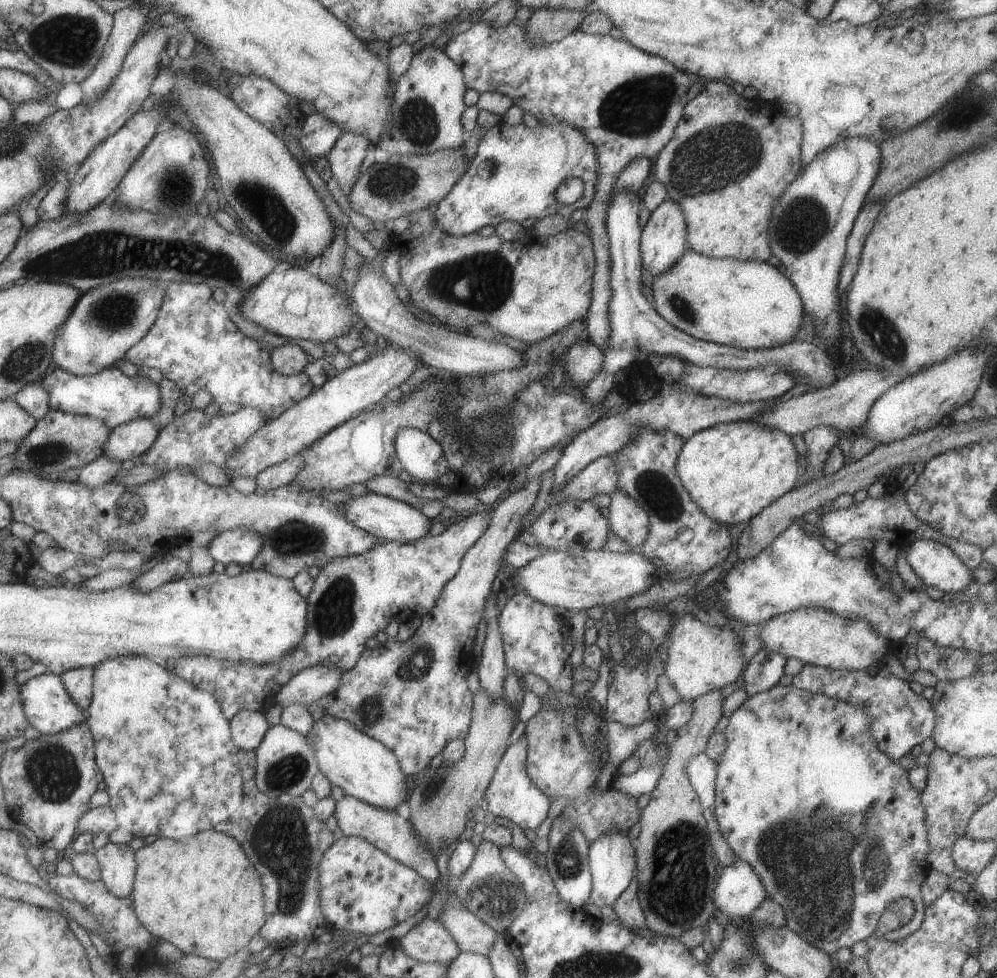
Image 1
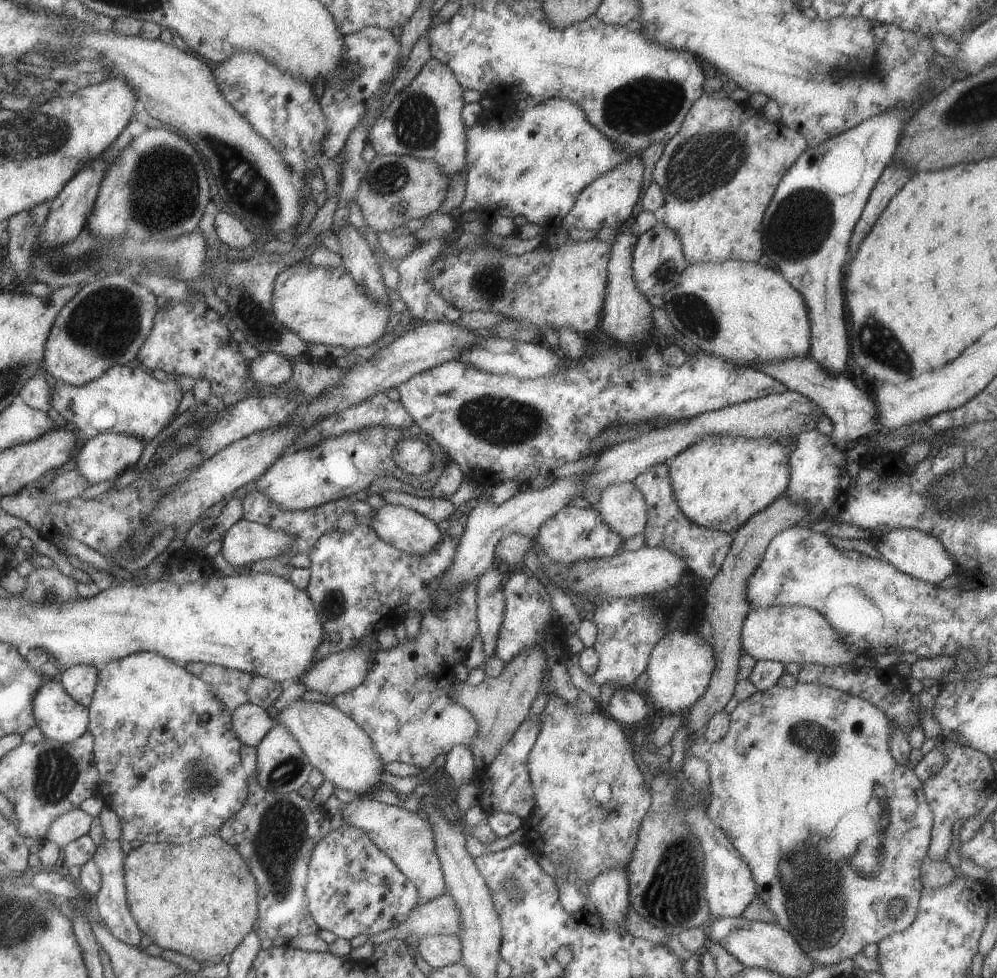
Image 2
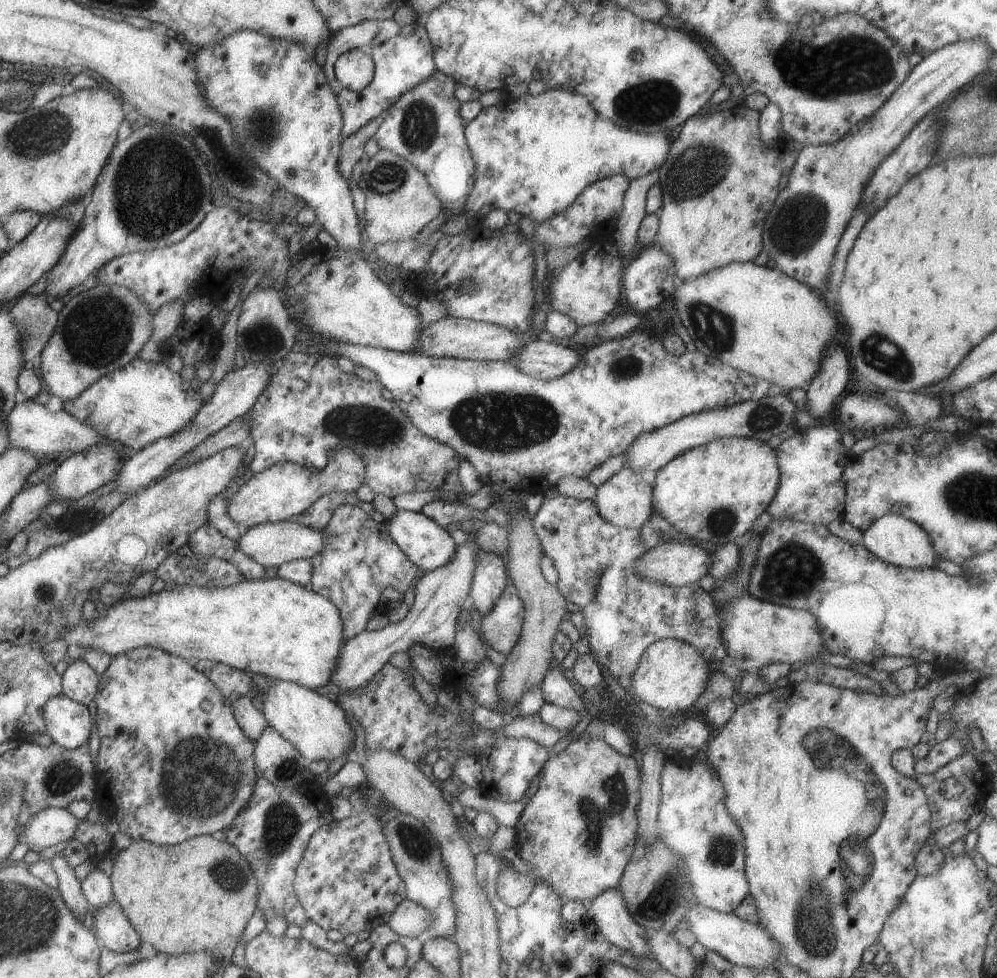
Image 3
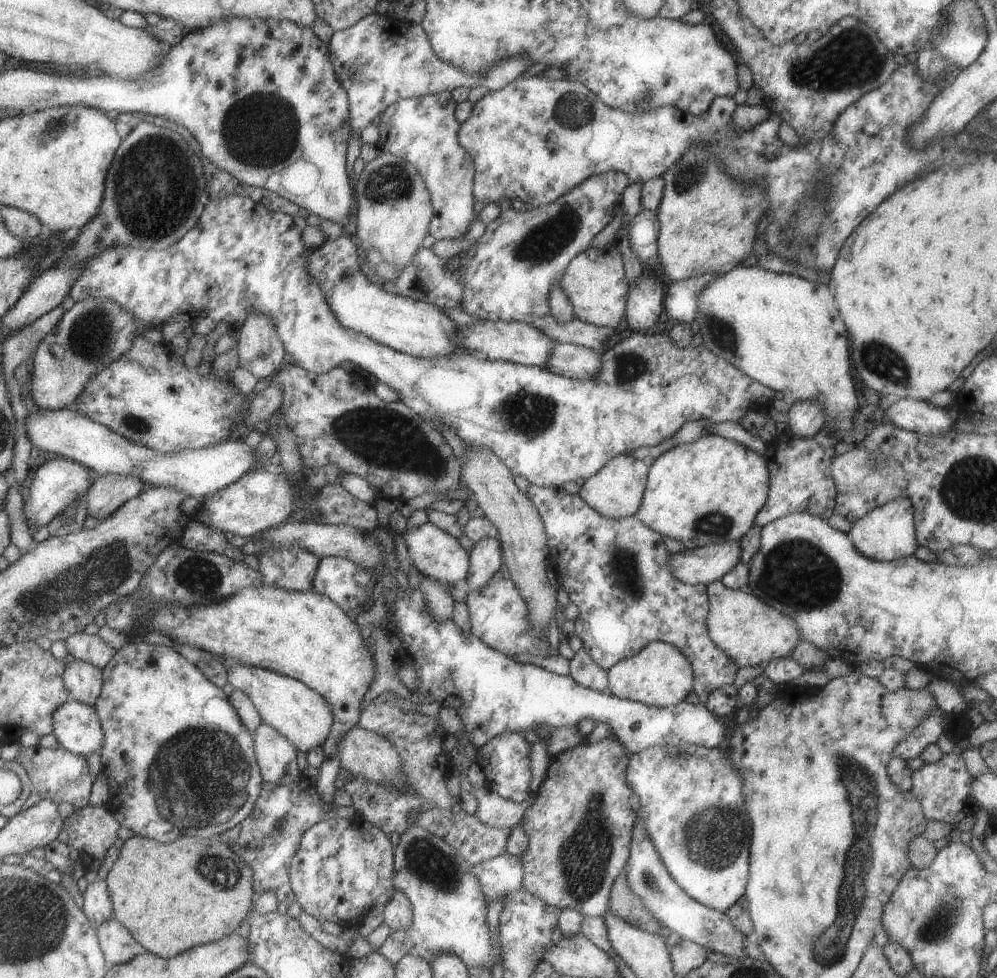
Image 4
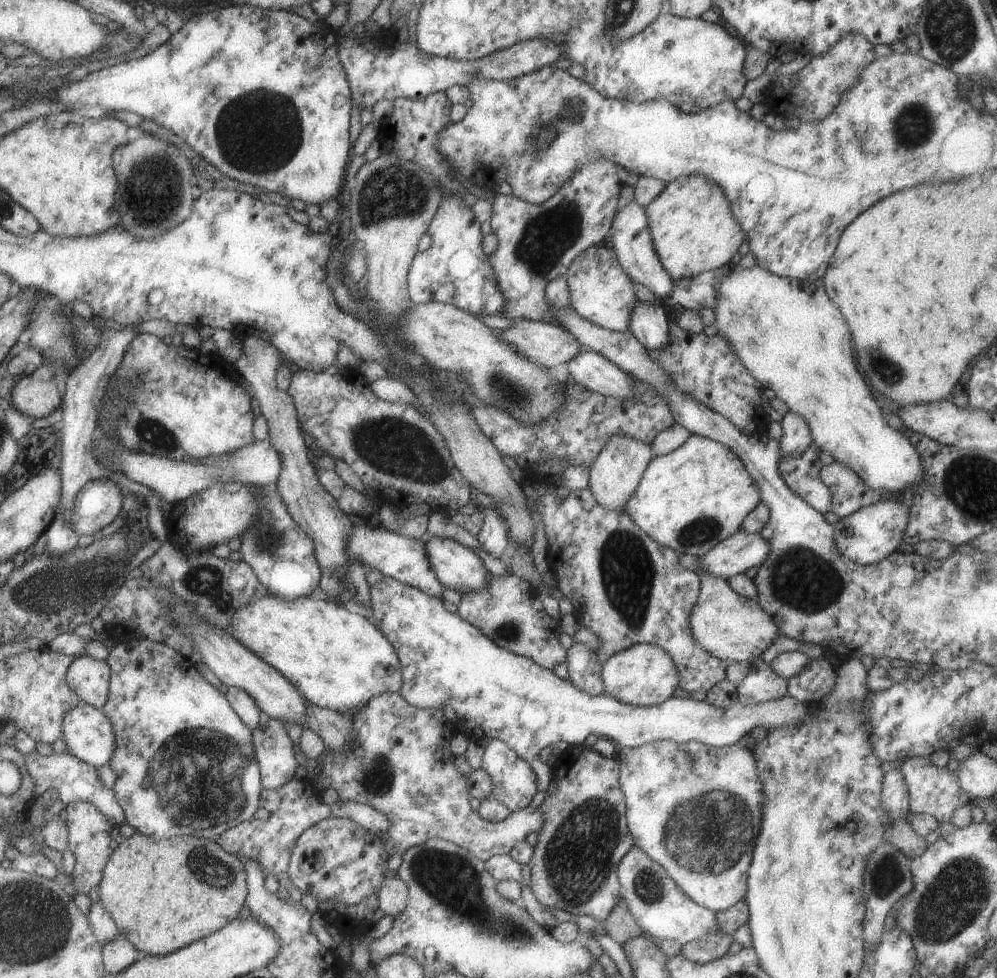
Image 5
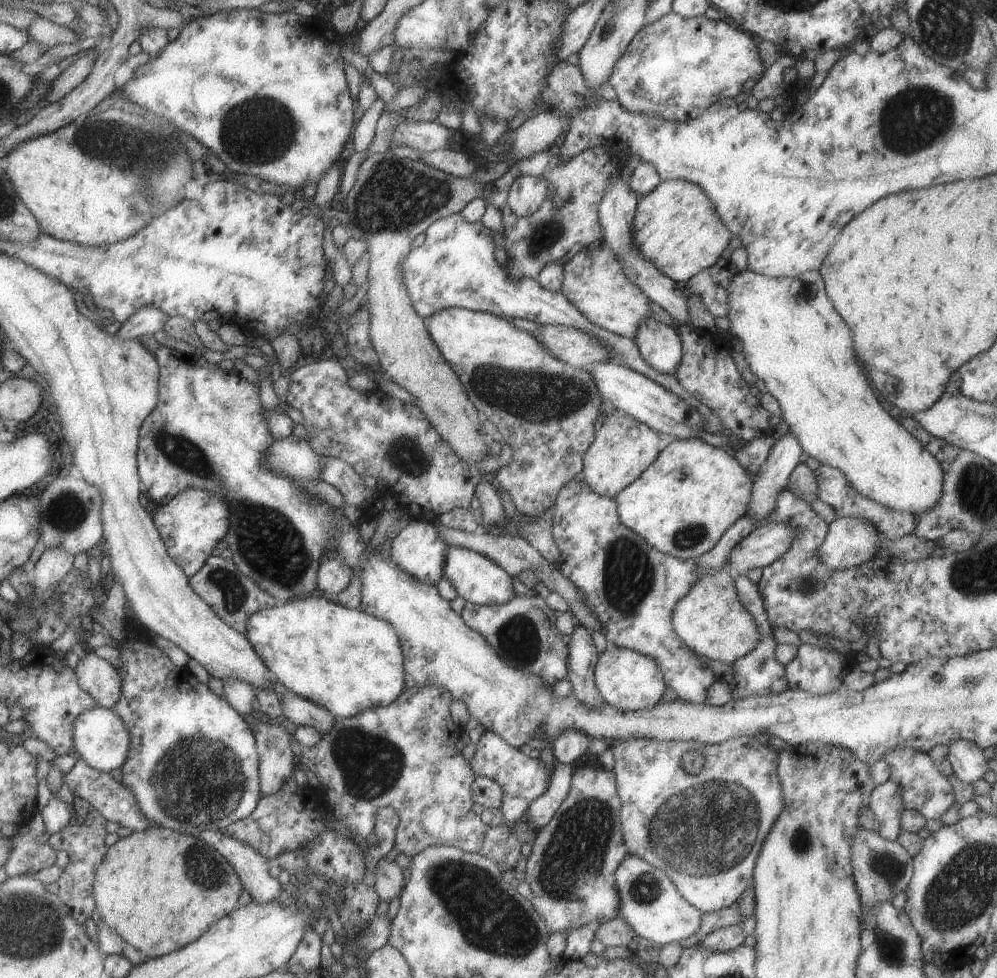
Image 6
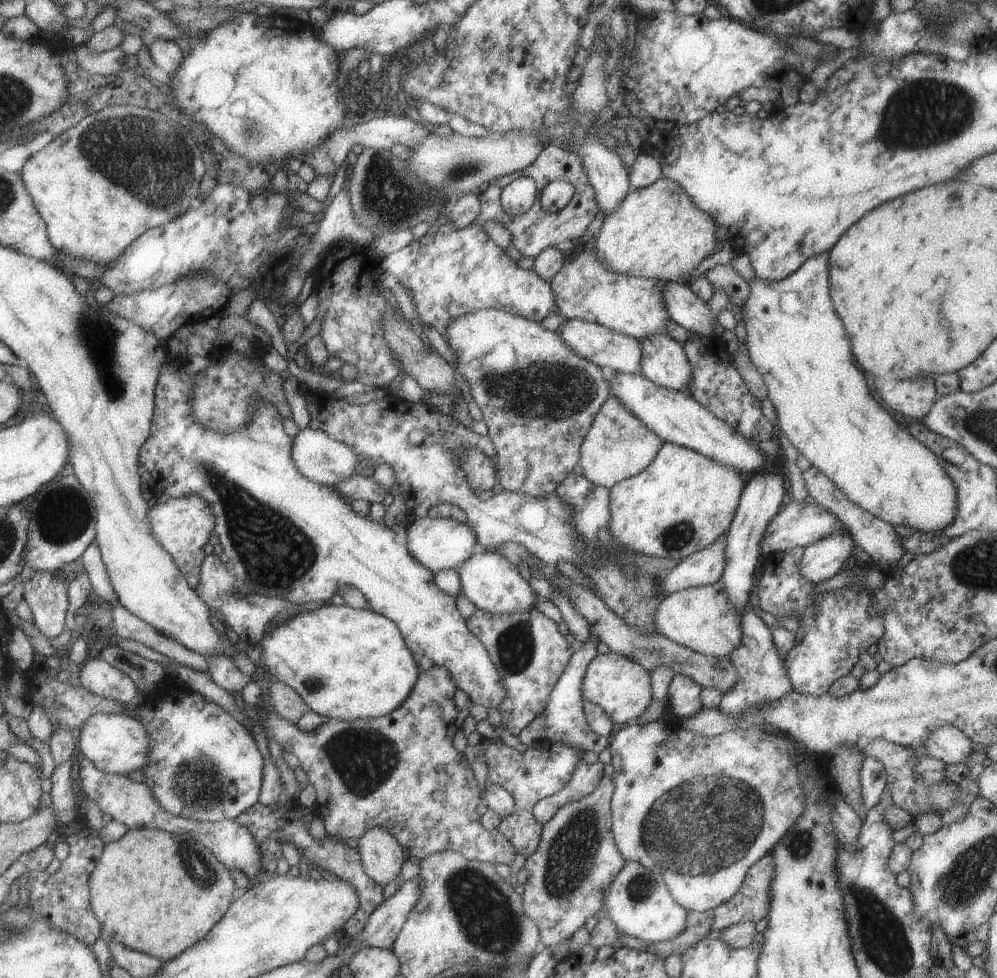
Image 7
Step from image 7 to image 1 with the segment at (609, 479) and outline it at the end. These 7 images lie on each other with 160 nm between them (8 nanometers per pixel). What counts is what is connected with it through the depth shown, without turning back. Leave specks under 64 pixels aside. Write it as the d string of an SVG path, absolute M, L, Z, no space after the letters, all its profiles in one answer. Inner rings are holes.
M615 490L608 505L609 530L633 549L639 548L648 535L648 514L625 493Z

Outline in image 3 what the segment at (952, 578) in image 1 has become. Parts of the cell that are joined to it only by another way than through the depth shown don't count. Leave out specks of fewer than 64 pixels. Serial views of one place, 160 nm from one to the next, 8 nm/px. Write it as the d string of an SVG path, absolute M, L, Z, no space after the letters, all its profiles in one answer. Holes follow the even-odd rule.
M893 513L881 515L862 532L862 545L886 564L906 569L937 568L938 559L941 559L925 530L909 519Z

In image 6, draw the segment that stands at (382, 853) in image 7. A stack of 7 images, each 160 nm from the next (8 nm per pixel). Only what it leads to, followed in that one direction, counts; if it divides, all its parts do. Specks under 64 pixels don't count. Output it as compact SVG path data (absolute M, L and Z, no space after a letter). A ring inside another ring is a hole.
M386 856L379 859L373 874L375 874L375 894L386 903L397 898L406 884L404 871L394 861L389 861Z

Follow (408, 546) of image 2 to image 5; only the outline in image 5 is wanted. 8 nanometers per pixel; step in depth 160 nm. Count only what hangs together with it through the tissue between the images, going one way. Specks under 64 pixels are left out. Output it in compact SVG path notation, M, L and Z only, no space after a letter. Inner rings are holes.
M433 535L423 538L429 566L445 589L462 595L468 590L481 590L489 573L470 548L447 538Z

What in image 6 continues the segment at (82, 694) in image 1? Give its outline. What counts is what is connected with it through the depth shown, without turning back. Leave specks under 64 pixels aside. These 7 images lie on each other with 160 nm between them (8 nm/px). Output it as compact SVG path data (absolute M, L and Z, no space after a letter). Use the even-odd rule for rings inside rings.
M94 653L85 654L77 661L73 670L77 684L87 692L98 707L112 709L121 696L119 672L107 660L98 658Z

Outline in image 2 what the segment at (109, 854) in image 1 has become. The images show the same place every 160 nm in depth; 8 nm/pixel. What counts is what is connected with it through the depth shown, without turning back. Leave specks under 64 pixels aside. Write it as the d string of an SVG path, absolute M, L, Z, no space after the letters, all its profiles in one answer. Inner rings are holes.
M105 841L96 846L94 855L91 859L97 865L99 874L101 875L100 889L95 894L95 908L99 920L108 928L108 931L121 942L132 947L141 947L144 943L144 937L139 930L137 923L134 921L133 915L129 910L126 901L126 890L123 872L123 852L119 847L119 841Z

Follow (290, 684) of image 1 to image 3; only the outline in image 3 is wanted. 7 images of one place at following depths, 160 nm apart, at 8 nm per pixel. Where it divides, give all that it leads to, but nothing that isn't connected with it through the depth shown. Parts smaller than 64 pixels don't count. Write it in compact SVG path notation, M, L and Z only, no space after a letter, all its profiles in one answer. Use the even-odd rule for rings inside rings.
M471 533L467 535L465 542L456 546L449 562L423 573L415 586L414 603L401 621L389 623L378 631L361 631L343 642L330 674L330 682L339 689L352 691L369 682L393 652L406 653L415 643L424 644L436 652L453 646L458 614L469 600L470 584L476 567L478 544L473 538L475 536Z

